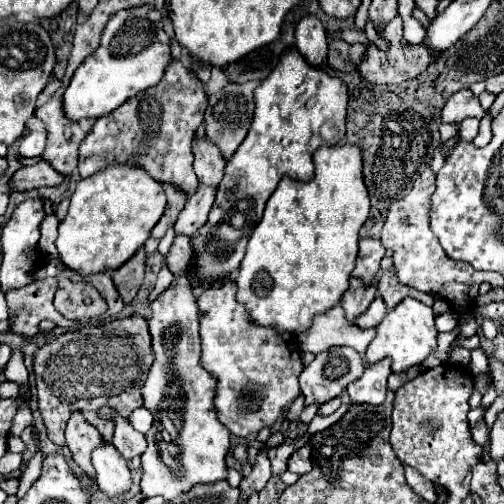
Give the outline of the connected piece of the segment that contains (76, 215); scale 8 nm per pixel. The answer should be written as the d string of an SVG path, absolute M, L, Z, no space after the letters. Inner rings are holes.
M110 164L104 170L80 180L74 194L70 196L68 214L64 222L58 226L56 248L60 260L82 276L104 272L108 268L120 268L150 238L150 230L160 220L164 210L166 210L164 188L158 180L150 178L144 172L144 168L140 168L138 164Z

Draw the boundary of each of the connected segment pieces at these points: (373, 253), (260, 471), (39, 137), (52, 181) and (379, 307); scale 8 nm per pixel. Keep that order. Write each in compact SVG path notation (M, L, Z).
M364 238L360 240L360 252L356 258L356 268L352 272L354 278L364 280L364 284L372 284L374 274L380 270L380 260L384 258L384 246L378 240Z
M262 444L260 452L256 456L252 474L248 478L244 478L242 484L240 484L240 488L244 488L242 490L242 496L248 498L252 492L260 492L266 486L270 474L272 474L272 466L268 464L268 448L266 448L266 444Z
M44 130L42 132L28 132L26 136L22 136L20 148L18 148L20 156L24 156L24 158L40 156L44 152L44 148L46 148L46 138L48 136L46 136Z
M40 160L34 166L24 166L20 168L12 180L10 188L12 190L34 190L36 186L60 186L66 180L64 174L56 172L46 160Z
M376 296L374 302L370 304L370 308L356 320L356 324L360 328L374 328L374 326L378 326L384 320L386 312L388 312L388 306L384 304L384 300L380 296Z

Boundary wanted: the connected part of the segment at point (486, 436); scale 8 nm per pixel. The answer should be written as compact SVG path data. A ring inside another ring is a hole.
M480 422L476 428L472 428L472 438L474 438L480 446L486 446L488 440L490 440L490 428L488 428L484 422Z

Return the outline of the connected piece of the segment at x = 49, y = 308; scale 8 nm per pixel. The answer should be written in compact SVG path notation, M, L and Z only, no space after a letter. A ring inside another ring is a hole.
M44 278L36 280L34 284L28 284L26 288L16 288L6 292L8 312L12 318L12 332L34 338L38 334L38 324L42 320L52 320L60 328L72 328L74 324L82 320L68 320L64 318L52 304L54 294L58 290L56 278Z

